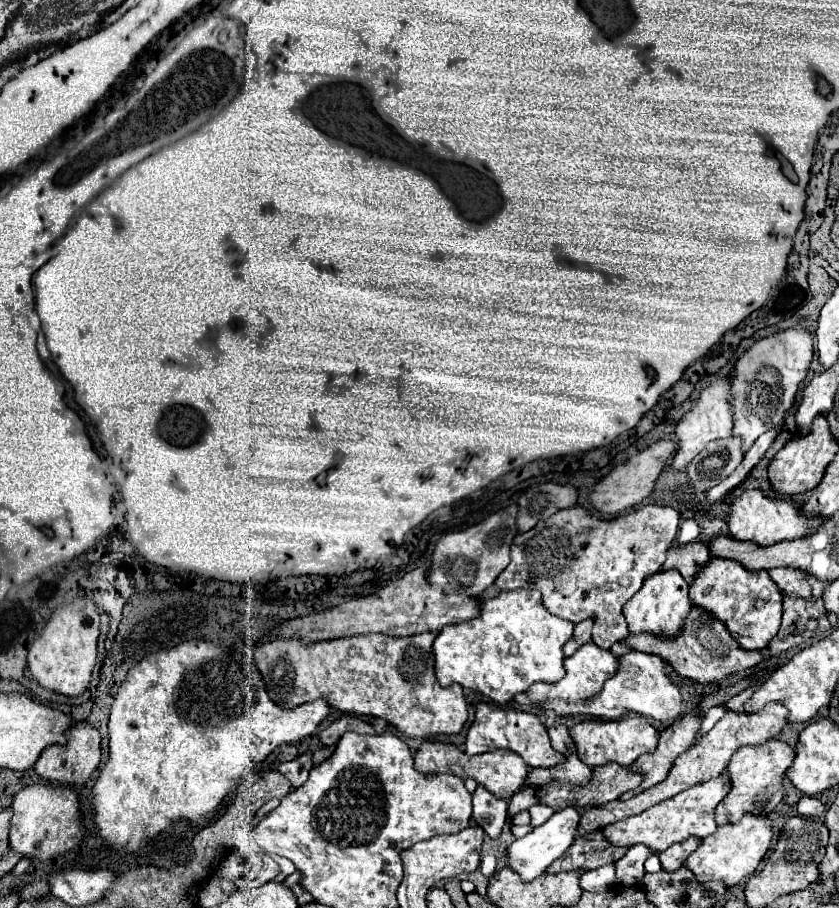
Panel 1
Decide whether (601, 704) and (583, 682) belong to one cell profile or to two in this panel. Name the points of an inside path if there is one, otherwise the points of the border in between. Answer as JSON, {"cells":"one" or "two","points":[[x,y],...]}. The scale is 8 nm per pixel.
{"cells":"two","points":[[548,700],[563,699],[575,703],[576,701],[596,697],[596,695],[602,692],[605,682],[614,677],[619,671],[619,663]]}

